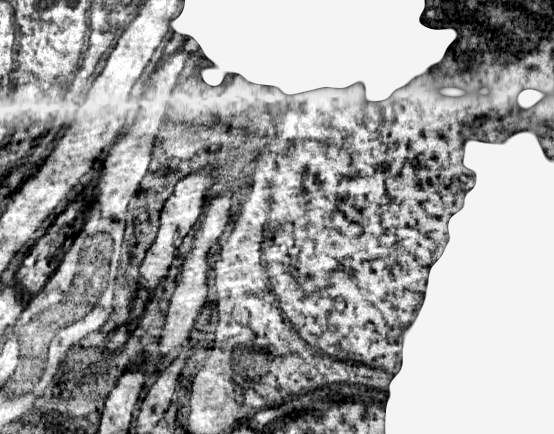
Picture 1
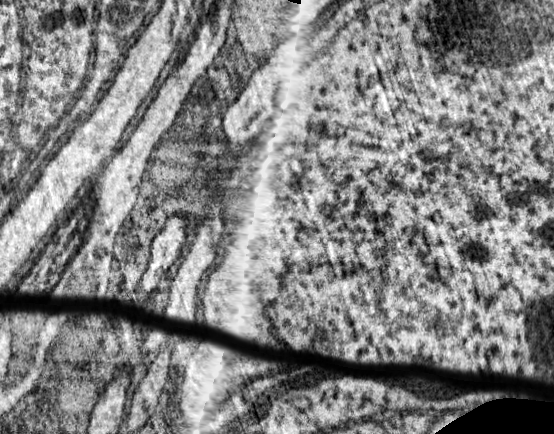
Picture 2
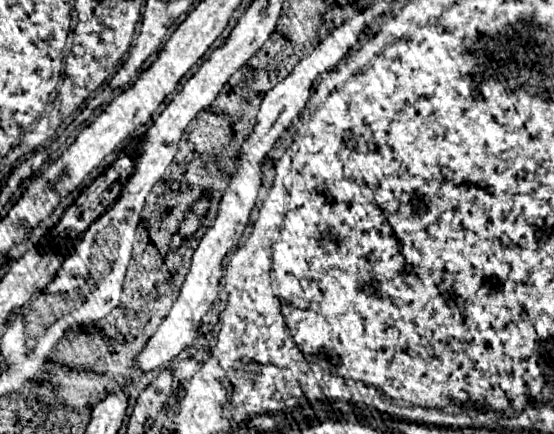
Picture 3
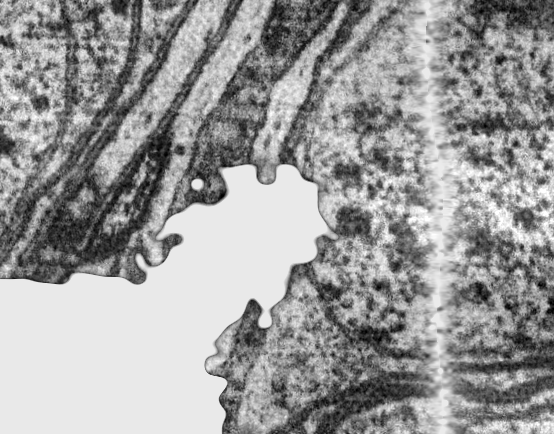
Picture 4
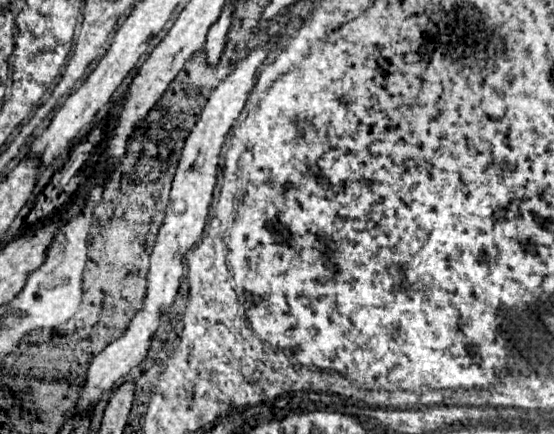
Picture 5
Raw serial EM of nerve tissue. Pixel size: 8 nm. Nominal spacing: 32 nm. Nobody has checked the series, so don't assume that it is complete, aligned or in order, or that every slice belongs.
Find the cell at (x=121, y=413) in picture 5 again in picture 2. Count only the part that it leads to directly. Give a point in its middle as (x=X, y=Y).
(x=144, y=402)

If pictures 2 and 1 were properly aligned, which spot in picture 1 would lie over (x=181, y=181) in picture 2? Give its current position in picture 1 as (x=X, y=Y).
(x=195, y=146)

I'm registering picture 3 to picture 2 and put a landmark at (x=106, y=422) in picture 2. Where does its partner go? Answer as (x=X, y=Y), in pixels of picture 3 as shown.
(x=108, y=419)

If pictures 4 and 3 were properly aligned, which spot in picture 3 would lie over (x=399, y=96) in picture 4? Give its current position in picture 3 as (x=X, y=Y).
(x=388, y=125)

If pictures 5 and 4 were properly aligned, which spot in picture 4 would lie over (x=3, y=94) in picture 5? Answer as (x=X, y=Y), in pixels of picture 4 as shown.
(x=65, y=108)

